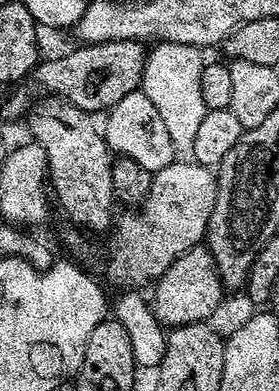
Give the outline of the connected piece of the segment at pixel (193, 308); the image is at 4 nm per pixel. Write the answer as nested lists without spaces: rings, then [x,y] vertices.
[[[205,245],[193,246],[184,256],[180,256],[153,283],[154,298],[152,307],[163,327],[187,326],[197,322],[205,323],[212,312],[223,300],[222,281],[212,260],[212,252]]]

